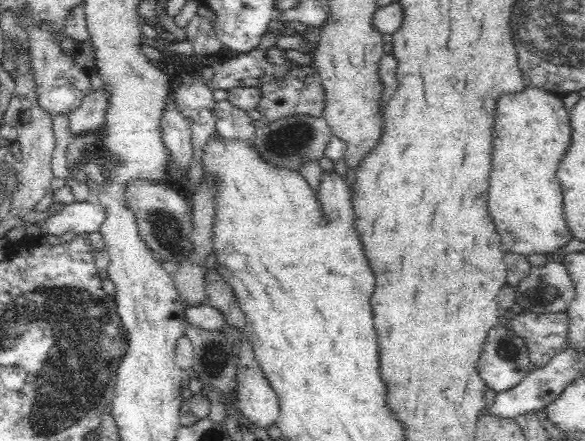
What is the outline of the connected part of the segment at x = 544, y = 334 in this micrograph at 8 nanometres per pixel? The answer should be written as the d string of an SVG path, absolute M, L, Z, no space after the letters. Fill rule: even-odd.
M521 311L516 315L508 315L506 328L525 341L534 367L548 364L558 352L567 348L569 323L566 312L539 314Z

